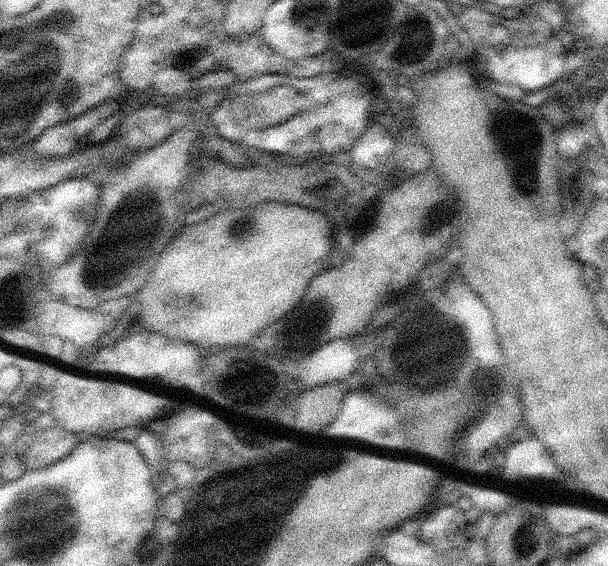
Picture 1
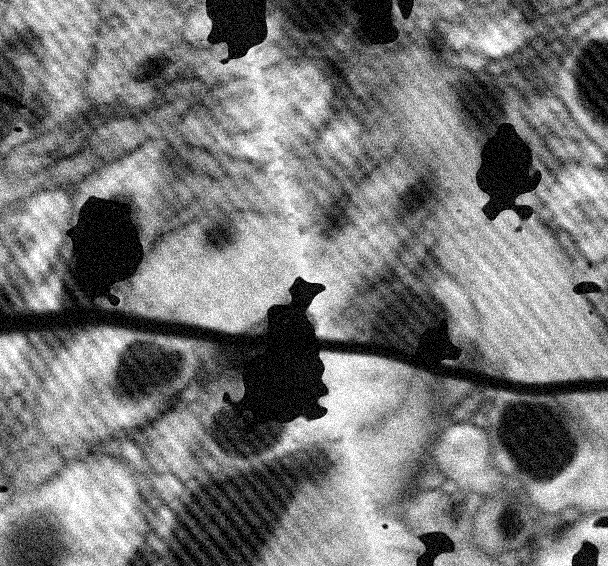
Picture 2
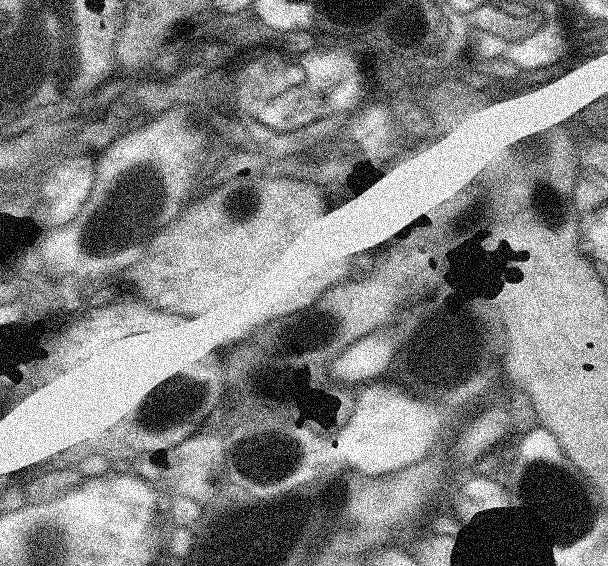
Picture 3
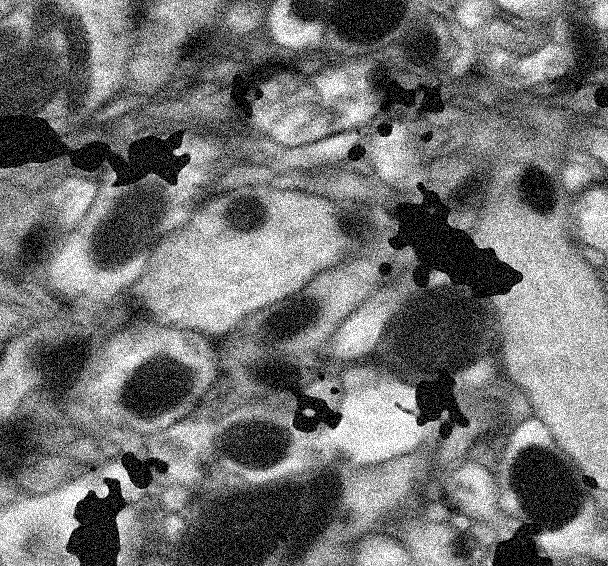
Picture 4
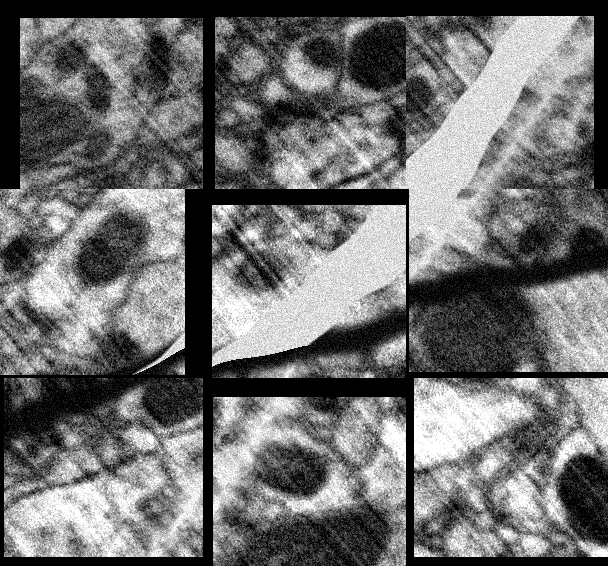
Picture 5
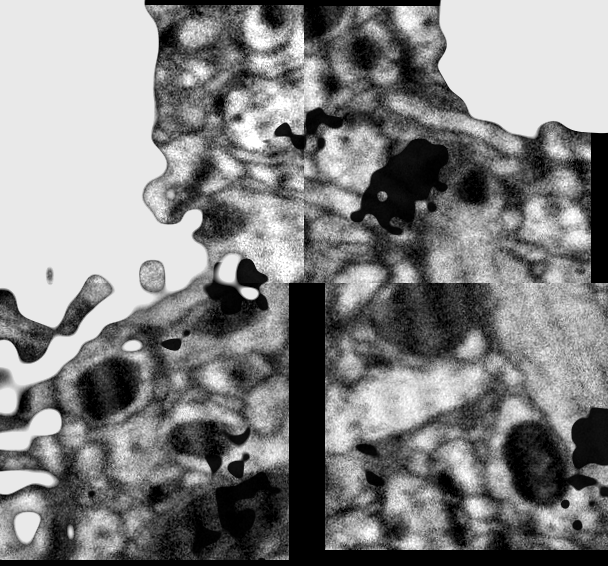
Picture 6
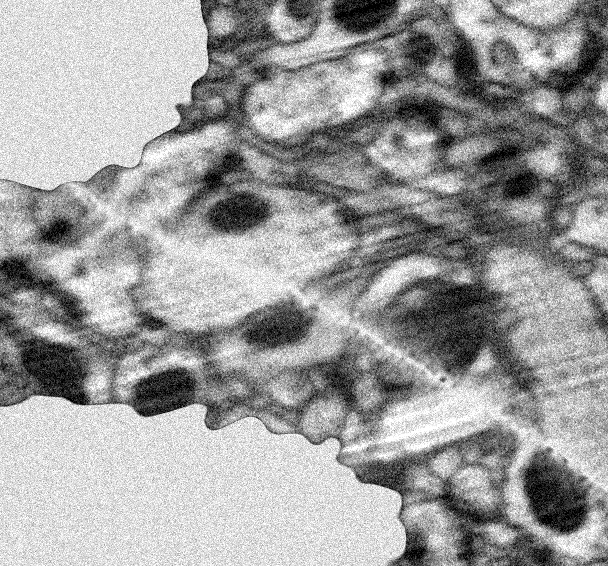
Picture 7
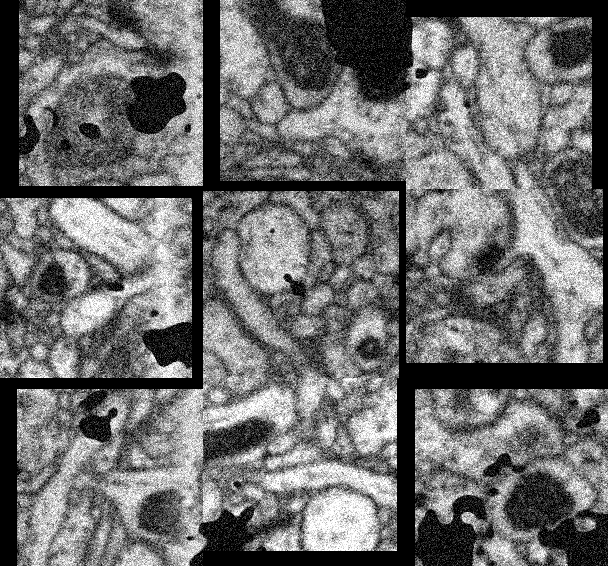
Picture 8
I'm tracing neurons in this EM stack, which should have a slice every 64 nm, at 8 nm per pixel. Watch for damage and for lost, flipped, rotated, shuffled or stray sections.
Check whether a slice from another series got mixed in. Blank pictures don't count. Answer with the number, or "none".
8

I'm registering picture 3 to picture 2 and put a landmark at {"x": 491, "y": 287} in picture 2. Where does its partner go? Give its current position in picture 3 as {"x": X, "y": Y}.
{"x": 524, "y": 307}

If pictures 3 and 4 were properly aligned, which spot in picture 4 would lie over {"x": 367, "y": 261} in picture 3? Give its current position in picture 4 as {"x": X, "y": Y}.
{"x": 354, "y": 240}

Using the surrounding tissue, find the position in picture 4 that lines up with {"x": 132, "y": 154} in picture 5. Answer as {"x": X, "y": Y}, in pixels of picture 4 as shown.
{"x": 110, "y": 108}

